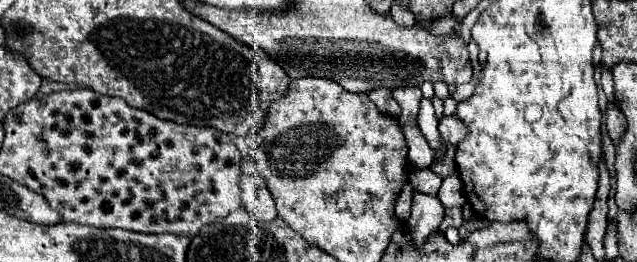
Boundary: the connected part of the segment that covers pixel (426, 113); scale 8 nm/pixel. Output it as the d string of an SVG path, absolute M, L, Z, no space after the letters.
M428 99L420 101L420 121L418 121L418 125L420 125L430 149L436 153L434 163L442 161L444 155L446 155L446 145L444 145L440 133L438 133L438 117L434 113L432 101L428 101Z

